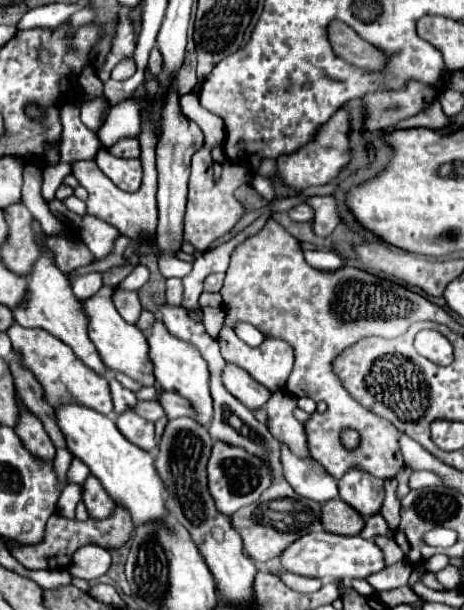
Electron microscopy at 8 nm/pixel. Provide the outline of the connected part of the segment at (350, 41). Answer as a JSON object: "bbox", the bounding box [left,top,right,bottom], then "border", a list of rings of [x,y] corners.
{"bbox":[328,21,386,73],"border":[[[332,21],[328,25],[328,41],[332,45],[332,51],[344,59],[346,63],[352,63],[364,71],[382,73],[386,69],[386,57],[380,49],[370,45],[368,41],[360,39],[346,23]]]}

